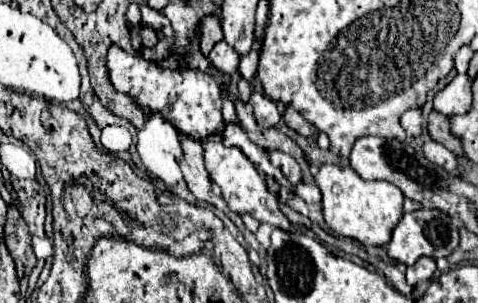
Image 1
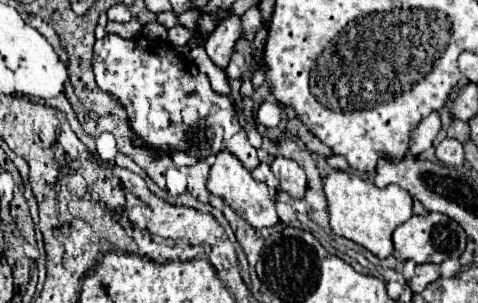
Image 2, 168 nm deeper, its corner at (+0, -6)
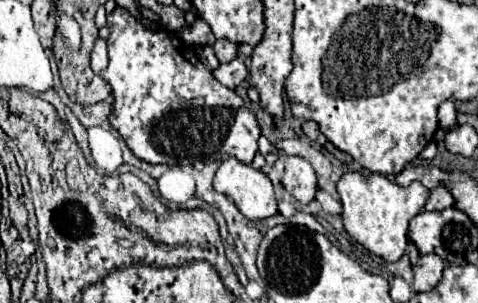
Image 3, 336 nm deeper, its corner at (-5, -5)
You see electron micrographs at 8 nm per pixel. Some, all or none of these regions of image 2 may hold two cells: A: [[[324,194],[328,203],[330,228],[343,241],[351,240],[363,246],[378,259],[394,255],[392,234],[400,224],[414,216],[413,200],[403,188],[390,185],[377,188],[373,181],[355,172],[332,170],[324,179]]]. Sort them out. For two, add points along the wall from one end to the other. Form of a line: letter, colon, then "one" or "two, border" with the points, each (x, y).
A: one

